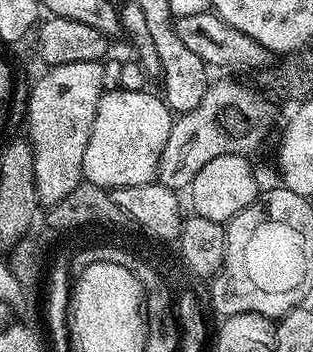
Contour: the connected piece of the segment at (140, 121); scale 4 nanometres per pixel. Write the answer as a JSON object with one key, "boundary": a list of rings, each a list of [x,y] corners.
{"boundary":[[[103,92],[88,150],[84,150],[82,174],[85,183],[107,190],[151,183],[158,175],[160,154],[168,142],[172,113],[161,95],[145,92]]]}

